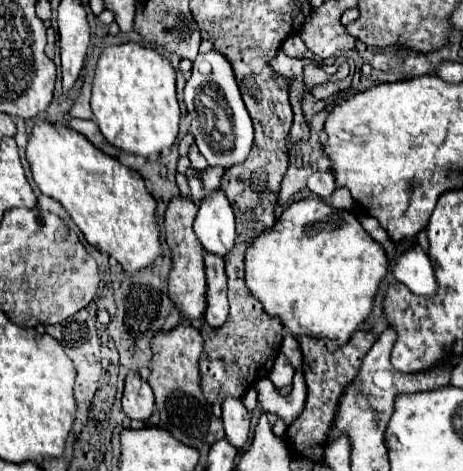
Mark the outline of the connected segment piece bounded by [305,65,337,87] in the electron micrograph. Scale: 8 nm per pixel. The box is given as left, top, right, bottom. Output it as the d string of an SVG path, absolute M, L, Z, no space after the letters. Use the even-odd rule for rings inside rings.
M307 65L305 67L305 83L311 87L311 85L315 85L315 83L325 83L325 81L331 81L333 77L337 77L337 75L329 75L329 73L323 73L323 71L319 71L315 65Z

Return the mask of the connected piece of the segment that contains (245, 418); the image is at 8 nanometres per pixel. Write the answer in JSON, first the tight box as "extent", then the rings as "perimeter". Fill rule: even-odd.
{"extent":[223,397,249,449],"perimeter":[[[227,397],[223,401],[223,425],[225,425],[225,437],[235,447],[241,449],[247,443],[249,437],[249,413],[245,405],[239,399]]]}

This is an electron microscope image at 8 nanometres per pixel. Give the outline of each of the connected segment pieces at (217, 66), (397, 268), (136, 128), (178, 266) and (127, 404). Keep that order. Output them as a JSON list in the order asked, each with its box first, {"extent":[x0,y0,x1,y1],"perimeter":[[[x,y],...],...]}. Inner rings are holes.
[{"extent":[185,51,253,169],"perimeter":[[[209,51],[205,55],[197,55],[191,73],[193,75],[185,85],[185,105],[191,115],[189,133],[195,137],[201,155],[207,159],[209,167],[217,165],[229,169],[243,163],[253,145],[253,125],[237,89],[231,65],[221,53]]]},{"extent":[391,243,437,297],"perimeter":[[[419,243],[411,245],[401,255],[395,255],[393,261],[395,261],[395,265],[391,267],[393,277],[405,283],[413,293],[431,297],[437,291],[433,265],[427,253],[419,247]]]},{"extent":[91,41,181,157],"perimeter":[[[133,41],[105,47],[93,75],[91,109],[103,137],[111,145],[143,157],[161,153],[173,145],[181,117],[171,61],[155,49]]]},{"extent":[165,197,205,319],"perimeter":[[[173,197],[169,201],[169,207],[165,211],[165,235],[167,235],[167,245],[171,251],[171,273],[169,273],[169,297],[171,301],[181,309],[181,313],[189,319],[199,319],[205,313],[205,267],[203,267],[203,255],[205,251],[201,249],[195,233],[193,233],[193,221],[197,215],[197,205],[189,197]]]},{"extent":[123,371,155,421],"perimeter":[[[129,371],[125,379],[125,391],[123,391],[125,415],[137,421],[147,421],[153,413],[153,407],[155,407],[155,399],[149,383],[143,381],[139,373]]]}]

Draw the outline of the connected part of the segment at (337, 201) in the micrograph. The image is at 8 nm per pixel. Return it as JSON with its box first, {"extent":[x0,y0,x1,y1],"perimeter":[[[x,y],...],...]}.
{"extent":[329,189,355,211],"perimeter":[[[335,189],[335,193],[331,195],[329,205],[335,207],[335,209],[347,209],[347,211],[353,211],[355,201],[353,201],[353,197],[351,197],[351,193],[349,193],[347,189]]]}

